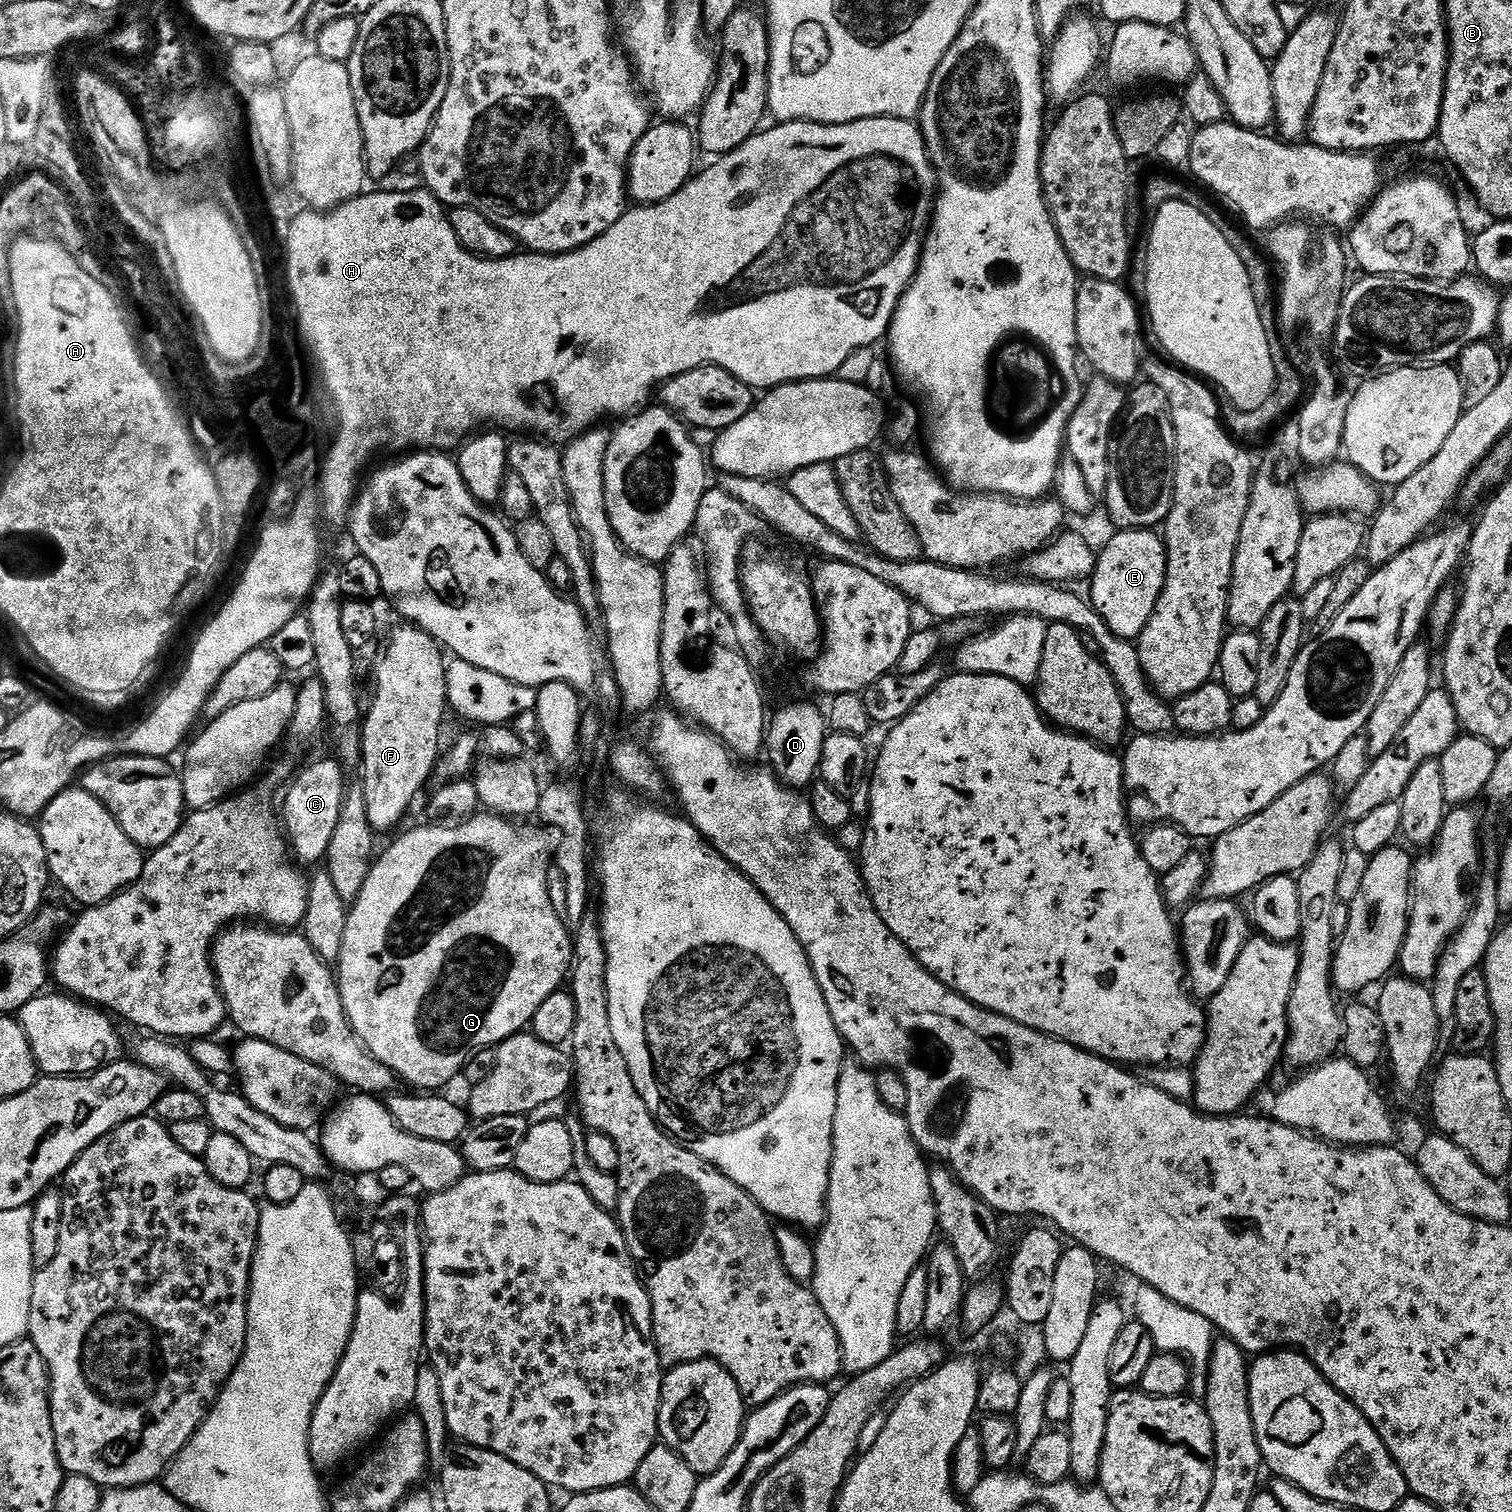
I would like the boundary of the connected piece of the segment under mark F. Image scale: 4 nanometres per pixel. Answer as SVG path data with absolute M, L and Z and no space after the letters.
M400 622L388 636L384 653L376 660L372 676L376 679L376 693L372 705L366 708L362 720L362 769L364 768L364 797L368 821L373 832L383 834L396 828L404 820L408 807L424 788L424 783L433 779L436 761L442 755L440 748L440 727L446 713L446 656L440 643L415 624Z

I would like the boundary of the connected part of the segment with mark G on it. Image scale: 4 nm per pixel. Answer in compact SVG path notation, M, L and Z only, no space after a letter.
M477 814L468 820L462 826L454 826L453 828L443 828L431 822L425 823L425 828L412 828L405 836L400 836L388 849L379 853L378 859L373 863L370 874L366 878L366 886L362 886L362 894L358 894L358 898L351 905L348 913L348 921L346 922L346 934L342 938L342 950L340 951L340 959L338 961L338 983L340 986L340 997L342 998L342 1006L344 1012L348 1015L348 1025L355 1032L356 1037L362 1041L368 1053L374 1058L378 1058L378 1062L385 1064L390 1071L401 1081L405 1080L408 1084L413 1084L416 1090L444 1090L444 1087L451 1082L455 1076L459 1077L463 1073L464 1067L468 1064L468 1059L475 1052L480 1052L484 1048L496 1048L504 1040L509 1040L512 1036L519 1036L531 1025L538 1008L542 1006L542 1002L546 998L550 998L555 992L561 991L560 984L569 979L570 969L572 967L572 945L573 937L570 935L570 929L564 923L563 915L558 911L558 904L552 901L552 896L548 893L548 868L550 872L550 837L543 827L537 826L532 822L513 822L511 819L498 816L495 814Z

